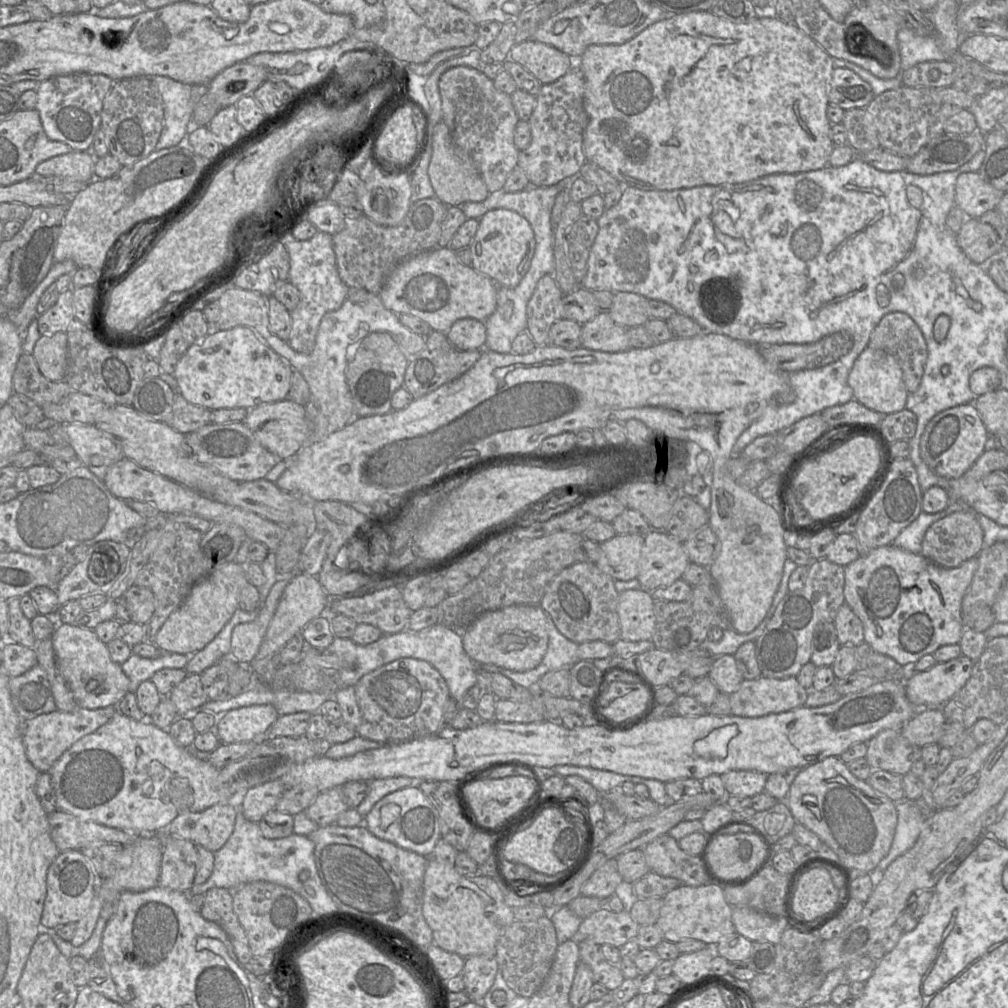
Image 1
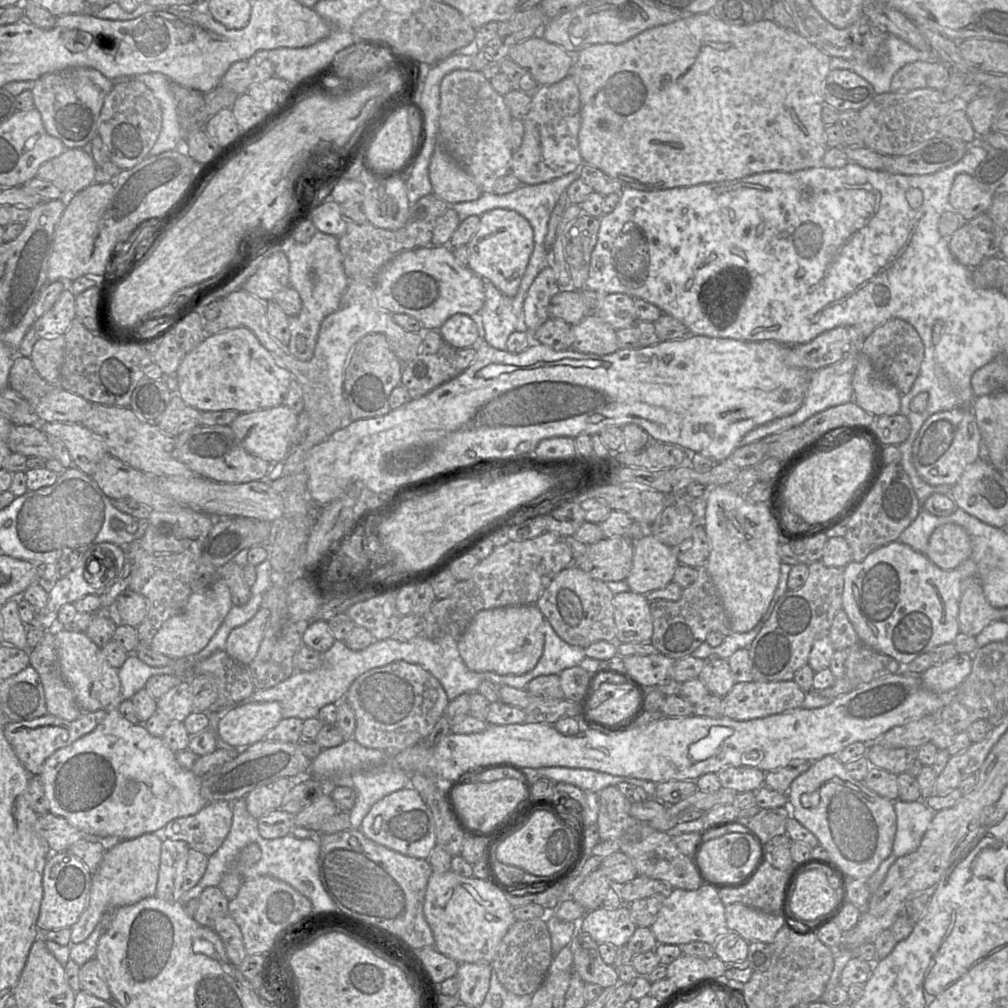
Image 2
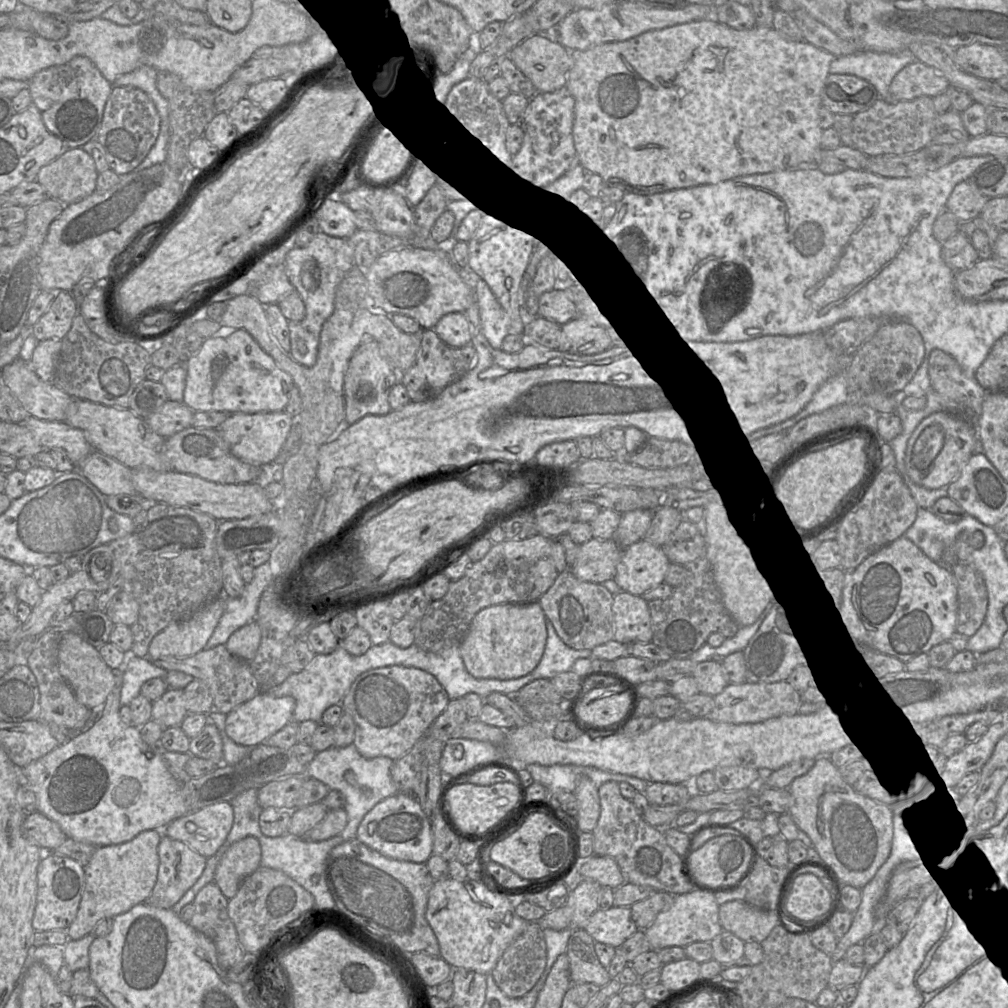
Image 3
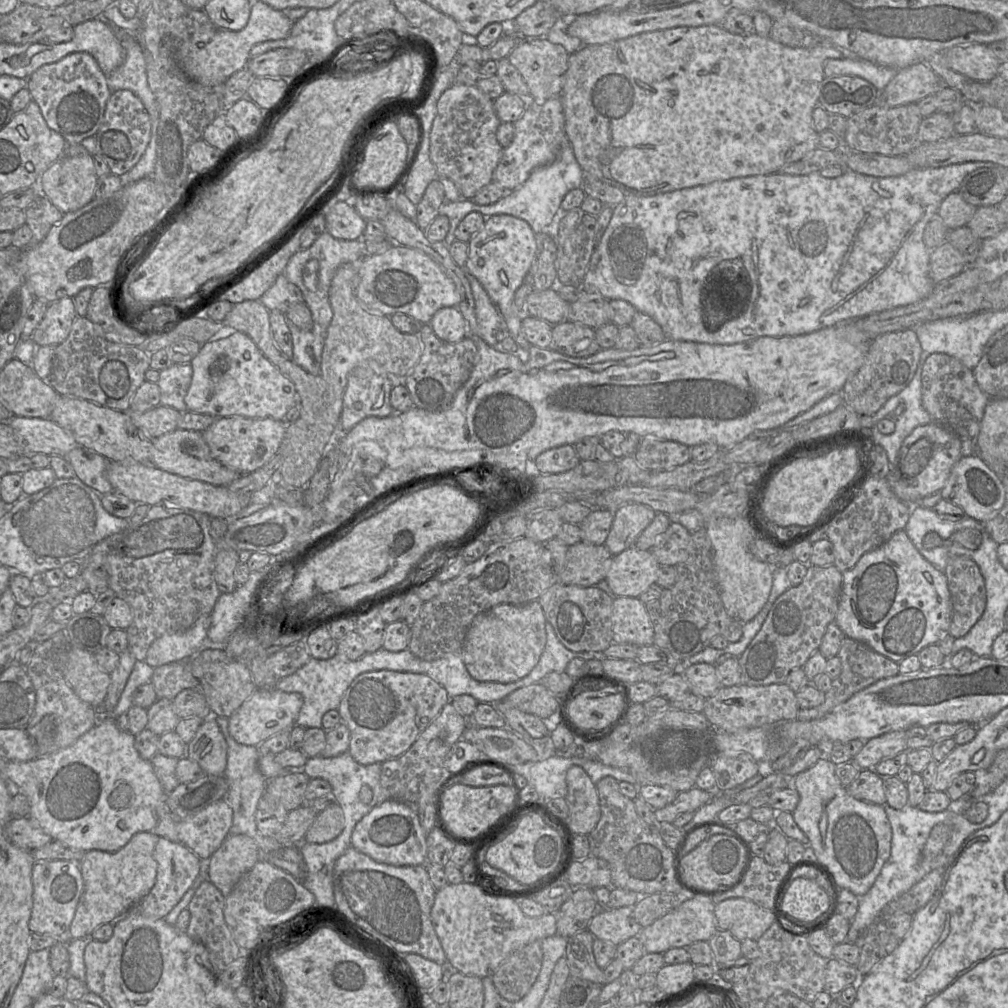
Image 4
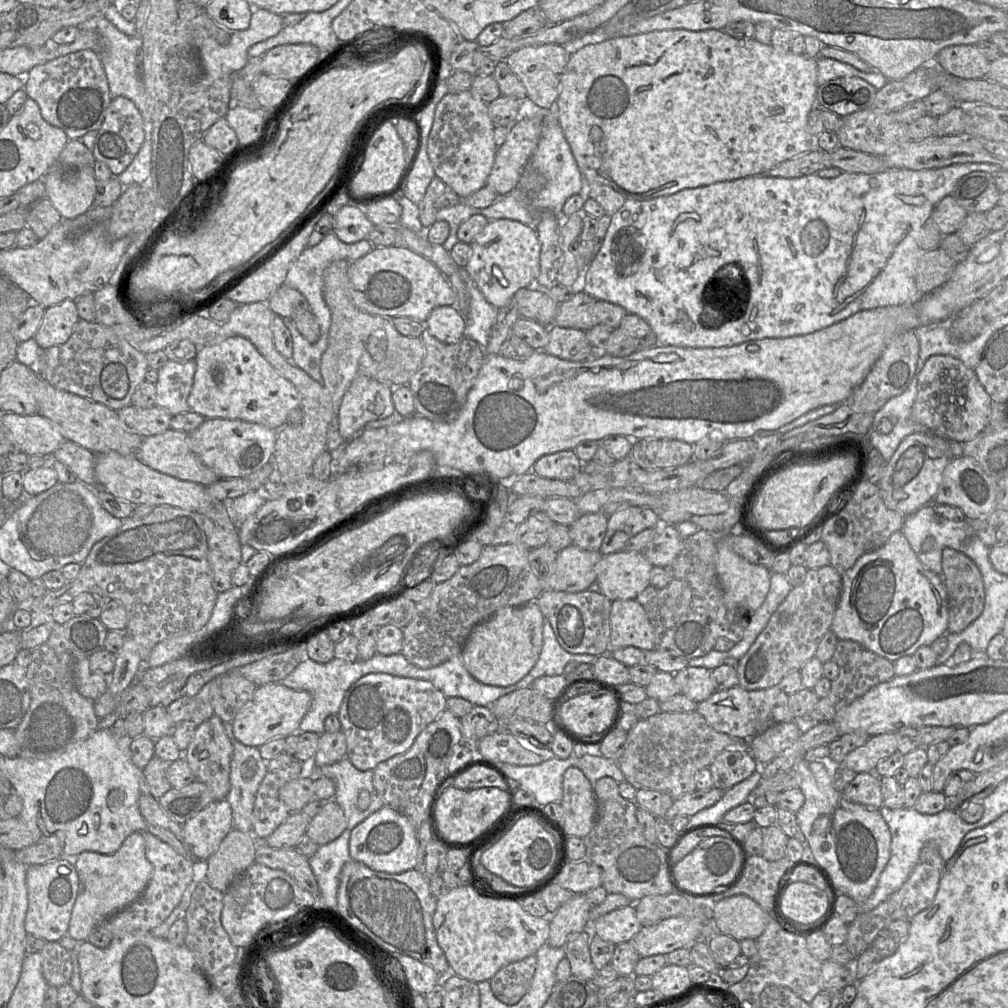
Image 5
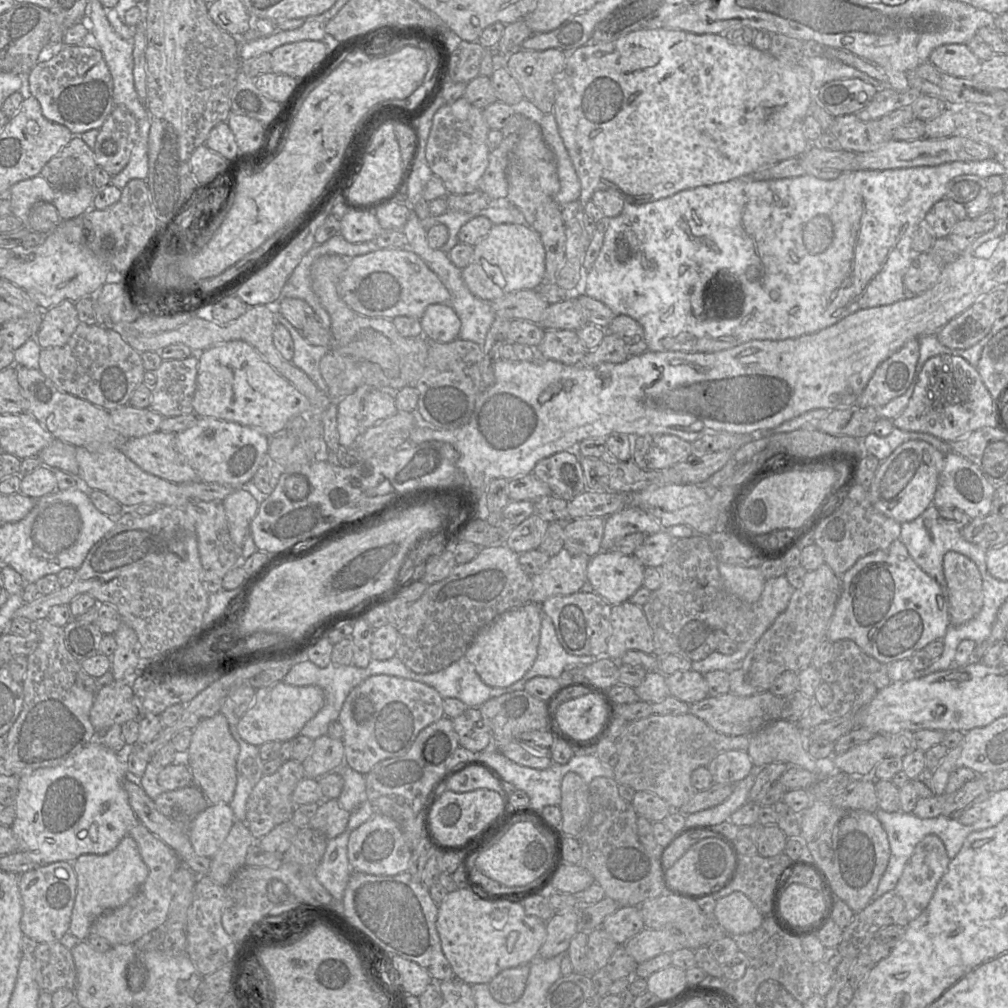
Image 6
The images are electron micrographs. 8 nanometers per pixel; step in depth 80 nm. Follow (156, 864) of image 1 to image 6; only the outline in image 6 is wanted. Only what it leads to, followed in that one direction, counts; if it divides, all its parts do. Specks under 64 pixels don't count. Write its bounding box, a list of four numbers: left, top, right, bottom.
[67,834,149,941]

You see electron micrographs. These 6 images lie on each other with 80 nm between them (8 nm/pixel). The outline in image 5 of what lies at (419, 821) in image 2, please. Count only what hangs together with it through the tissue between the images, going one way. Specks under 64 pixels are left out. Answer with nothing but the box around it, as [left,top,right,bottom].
[350,805,417,874]

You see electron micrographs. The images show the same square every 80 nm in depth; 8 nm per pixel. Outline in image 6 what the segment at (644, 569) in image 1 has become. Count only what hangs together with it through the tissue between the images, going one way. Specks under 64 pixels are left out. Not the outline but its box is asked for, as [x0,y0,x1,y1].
[587,550,645,606]

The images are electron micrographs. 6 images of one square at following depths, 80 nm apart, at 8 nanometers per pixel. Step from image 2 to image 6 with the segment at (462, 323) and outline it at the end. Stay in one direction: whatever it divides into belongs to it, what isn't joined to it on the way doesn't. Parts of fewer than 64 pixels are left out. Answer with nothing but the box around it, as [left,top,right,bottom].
[419,303,461,343]

